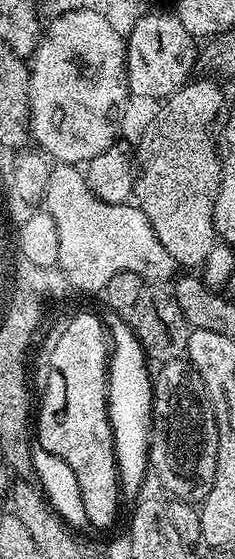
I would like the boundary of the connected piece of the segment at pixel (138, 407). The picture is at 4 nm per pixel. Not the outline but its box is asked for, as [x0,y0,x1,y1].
[102,312,153,499]

